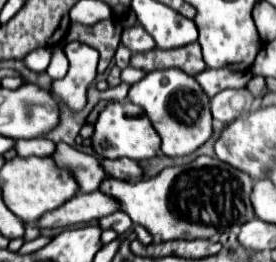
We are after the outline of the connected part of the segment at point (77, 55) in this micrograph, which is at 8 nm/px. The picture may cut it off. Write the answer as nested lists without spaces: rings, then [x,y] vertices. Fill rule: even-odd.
[[[68,42],[64,46],[64,52],[69,60],[68,74],[62,80],[54,80],[52,84],[52,94],[56,96],[58,102],[66,102],[70,110],[82,110],[86,104],[86,90],[96,78],[96,64],[98,64],[98,52],[82,42]]]

